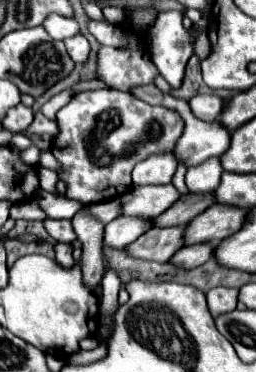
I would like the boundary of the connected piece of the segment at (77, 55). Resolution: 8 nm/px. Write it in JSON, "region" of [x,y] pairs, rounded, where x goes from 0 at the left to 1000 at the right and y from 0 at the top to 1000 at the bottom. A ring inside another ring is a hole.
{"region":[[[301,94],[301,99],[285,99],[285,105],[262,105],[262,110],[254,110],[254,126],[262,126],[277,159],[285,159],[293,169],[309,169],[309,175],[324,175],[324,169],[340,164],[348,137],[355,137],[348,110],[340,110],[324,94]]]}

